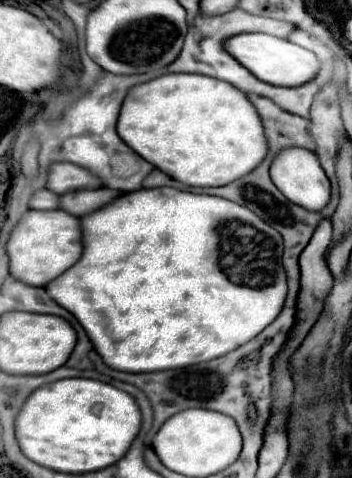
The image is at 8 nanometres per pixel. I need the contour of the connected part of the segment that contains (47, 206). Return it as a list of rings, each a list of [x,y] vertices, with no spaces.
[[[40,190],[32,196],[30,208],[34,208],[34,210],[58,210],[60,208],[60,194]]]

